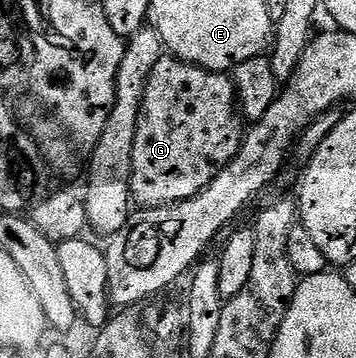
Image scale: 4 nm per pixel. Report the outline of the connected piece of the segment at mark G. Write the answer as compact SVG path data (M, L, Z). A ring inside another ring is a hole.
M169 54L152 66L152 74L146 80L144 102L136 126L136 142L132 146L132 170L130 171L130 195L135 205L159 208L181 200L191 200L200 194L216 178L216 174L240 150L244 124L240 119L238 94L233 79L224 72L209 72L195 64L185 64Z

